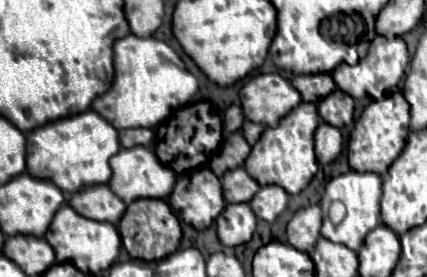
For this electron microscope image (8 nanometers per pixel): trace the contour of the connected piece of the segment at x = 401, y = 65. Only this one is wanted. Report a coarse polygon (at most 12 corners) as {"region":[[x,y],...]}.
{"region":[[375,36],[369,54],[331,76],[354,99],[381,100],[410,62],[403,38]]}

